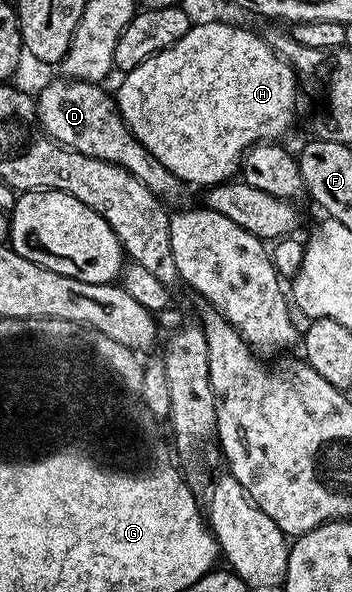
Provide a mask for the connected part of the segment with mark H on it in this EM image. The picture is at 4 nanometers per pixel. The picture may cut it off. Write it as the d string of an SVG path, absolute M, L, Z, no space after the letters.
M195 22L190 31L184 33L184 37L180 37L180 41L173 43L168 49L149 55L140 65L136 65L136 69L125 72L121 78L122 84L119 85L118 91L116 90L116 102L118 112L121 113L122 119L126 123L126 128L138 138L140 145L144 145L144 149L148 149L148 153L152 153L152 157L156 157L156 161L160 161L160 165L164 165L164 169L168 169L173 175L180 177L187 185L195 183L199 189L227 182L233 176L230 174L233 171L235 174L239 170L242 156L254 144L281 140L283 138L281 135L293 125L294 110L298 107L300 79L294 68L270 48L269 43L261 34L257 35L256 32L249 31L246 27L233 27L230 23Z

